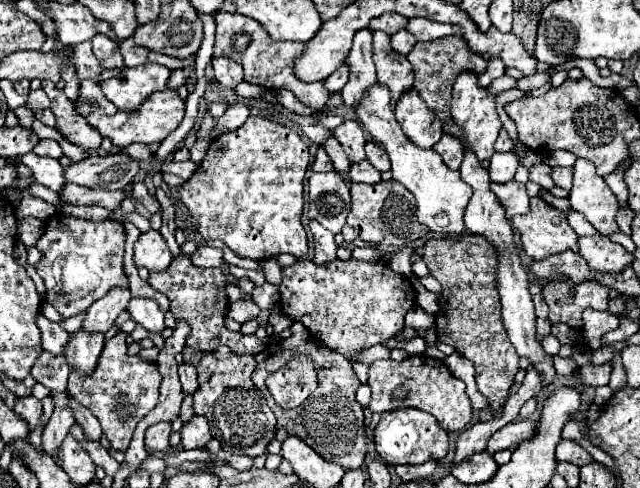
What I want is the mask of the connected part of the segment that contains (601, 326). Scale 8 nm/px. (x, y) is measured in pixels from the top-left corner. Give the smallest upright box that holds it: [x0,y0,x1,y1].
[584,309,620,349]

